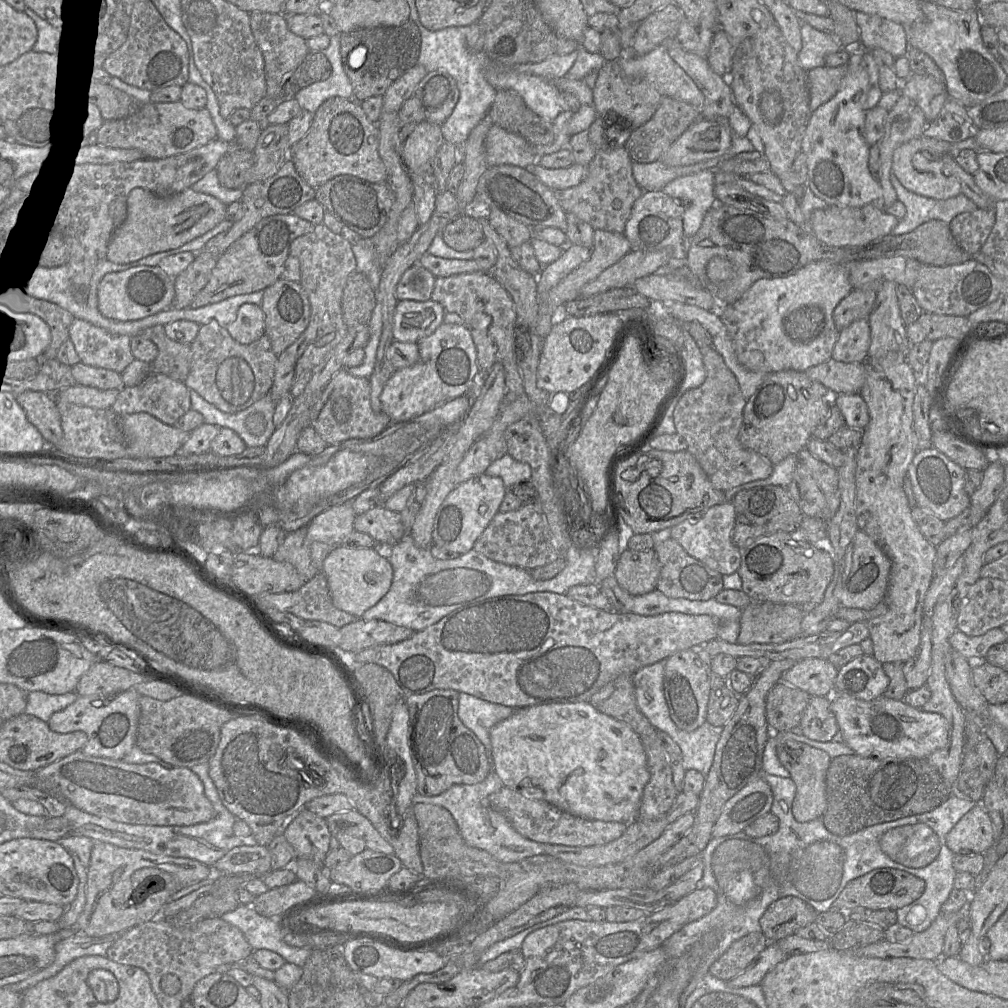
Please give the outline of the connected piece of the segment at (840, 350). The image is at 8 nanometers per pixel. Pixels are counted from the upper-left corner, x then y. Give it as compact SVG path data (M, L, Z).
M867 319L854 321L839 332L832 359L844 363L864 363L868 358L870 327Z

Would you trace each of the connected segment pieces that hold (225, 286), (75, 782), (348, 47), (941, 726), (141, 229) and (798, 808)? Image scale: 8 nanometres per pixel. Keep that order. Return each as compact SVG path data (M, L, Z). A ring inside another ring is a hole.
M293 213L266 217L222 253L208 283L196 295L189 308L197 309L227 298L264 290L281 278L292 241L313 231L315 225Z
M76 751L50 765L44 766L35 775L54 784L60 797L73 807L89 814L106 817L114 821L159 826L189 826L207 822L214 816L214 809L204 794L204 786L200 778L186 767L166 769L157 763L129 764L122 760L85 755Z
M409 19L399 26L360 28L342 32L339 45L343 69L352 86L353 99L363 102L374 96L383 96L395 80L418 64L421 34L417 25ZM359 45L367 47L367 58L359 69L354 70L348 64L348 58Z
M833 692L831 709L843 742L855 754L883 759L927 758L948 742L948 722L940 714L923 711L885 696L864 701L845 693Z
M134 188L127 199L126 219L108 243L106 260L128 264L179 248L224 221L226 210L227 206L217 198L191 188L166 197L157 196L143 188Z
M777 738L776 753L796 785L792 813L797 822L821 818L826 809L826 773L832 758L823 750L789 738Z

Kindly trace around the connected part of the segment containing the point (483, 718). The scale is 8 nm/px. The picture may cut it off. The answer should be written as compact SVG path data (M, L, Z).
M465 692L459 694L458 716L485 746L491 766L490 730L499 722L510 717L515 710L515 708L488 702Z

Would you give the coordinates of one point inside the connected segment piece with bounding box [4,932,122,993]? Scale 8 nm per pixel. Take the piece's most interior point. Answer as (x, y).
(71, 946)

